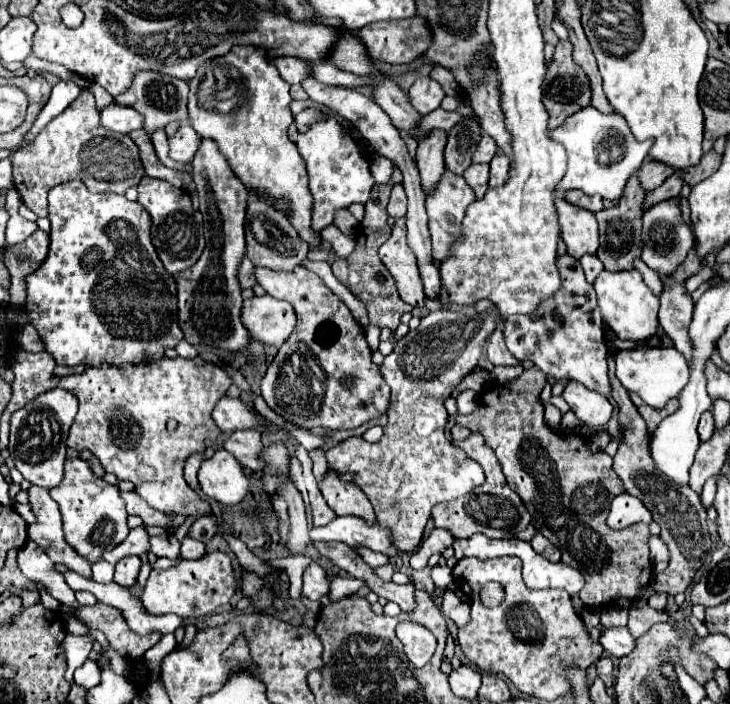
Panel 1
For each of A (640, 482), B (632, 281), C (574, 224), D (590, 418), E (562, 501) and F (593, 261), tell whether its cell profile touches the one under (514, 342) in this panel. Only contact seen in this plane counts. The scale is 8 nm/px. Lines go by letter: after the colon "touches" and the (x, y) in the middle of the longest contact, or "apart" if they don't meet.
A: touches (609, 376)
B: touches (598, 305)
C: touches (573, 256)
D: touches (589, 388)
E: touches (542, 372)
F: touches (584, 273)

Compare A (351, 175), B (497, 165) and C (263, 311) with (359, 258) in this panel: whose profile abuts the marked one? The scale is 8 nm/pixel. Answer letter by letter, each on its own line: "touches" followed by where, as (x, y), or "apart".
A: touches (369, 193)
B: apart
C: apart

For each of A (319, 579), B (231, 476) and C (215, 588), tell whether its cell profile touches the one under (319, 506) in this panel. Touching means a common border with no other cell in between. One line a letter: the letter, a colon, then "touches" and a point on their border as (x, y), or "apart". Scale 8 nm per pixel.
A: apart
B: apart
C: apart

